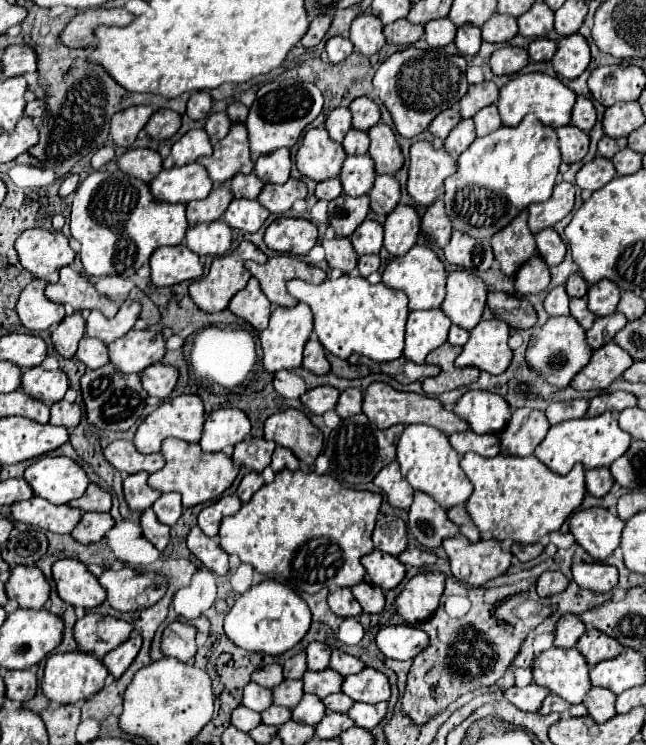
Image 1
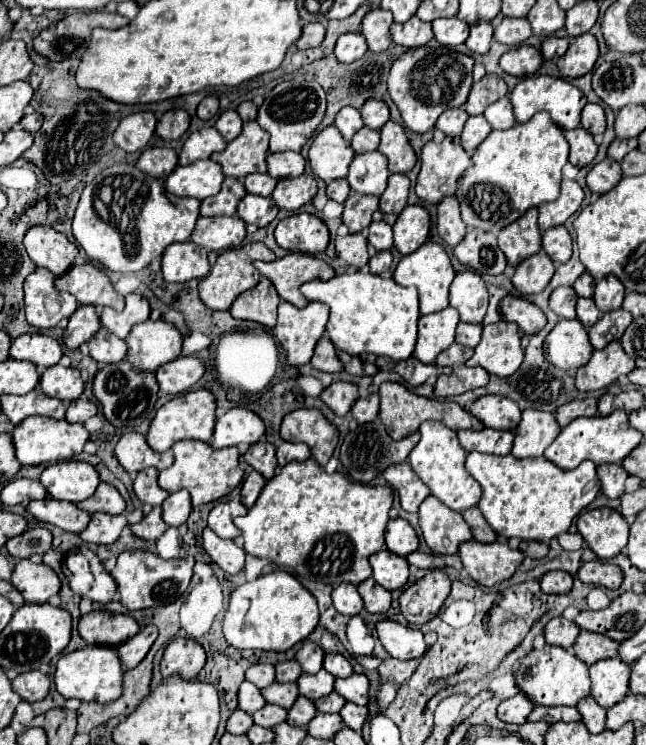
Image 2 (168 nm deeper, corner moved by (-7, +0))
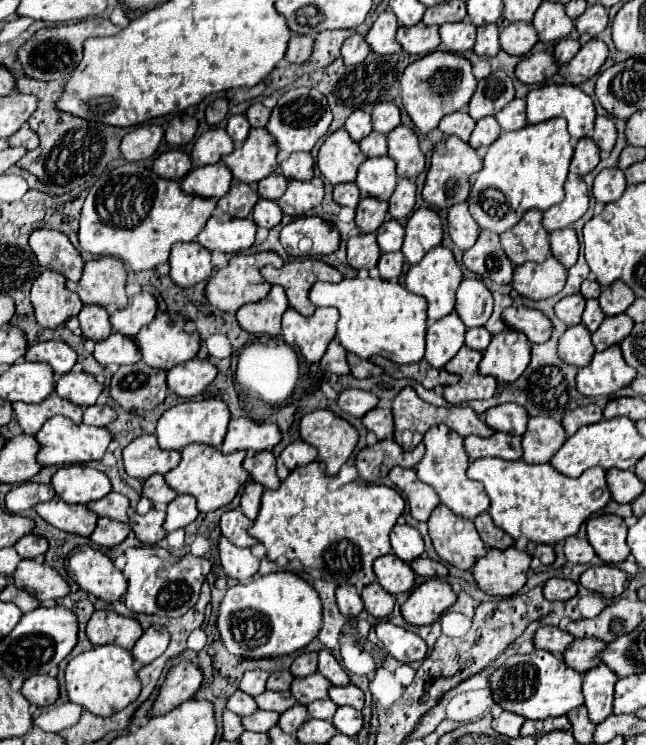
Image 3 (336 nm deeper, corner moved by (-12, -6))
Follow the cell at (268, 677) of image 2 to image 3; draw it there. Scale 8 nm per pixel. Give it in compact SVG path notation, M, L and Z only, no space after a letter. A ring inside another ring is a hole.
M260 669L246 671L242 681L240 681L240 689L246 691L248 695L256 697L266 689L266 681L268 681L268 673L266 671L260 671Z

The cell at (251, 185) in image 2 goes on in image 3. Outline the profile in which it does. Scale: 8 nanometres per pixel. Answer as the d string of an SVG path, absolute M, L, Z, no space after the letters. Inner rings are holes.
M268 175L262 181L258 181L258 195L264 199L278 201L286 191L286 183L288 181L282 175Z

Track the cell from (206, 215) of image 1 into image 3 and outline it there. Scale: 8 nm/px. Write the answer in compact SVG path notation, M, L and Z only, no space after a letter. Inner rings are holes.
M234 181L228 195L218 199L216 209L222 213L228 213L230 217L248 217L258 199L260 199L258 193L250 185Z

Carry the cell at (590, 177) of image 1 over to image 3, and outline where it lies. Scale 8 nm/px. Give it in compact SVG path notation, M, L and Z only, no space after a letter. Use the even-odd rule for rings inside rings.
M610 167L610 169L602 169L596 179L594 179L594 197L596 201L608 203L608 201L616 201L622 197L626 189L626 177L624 171L618 167Z

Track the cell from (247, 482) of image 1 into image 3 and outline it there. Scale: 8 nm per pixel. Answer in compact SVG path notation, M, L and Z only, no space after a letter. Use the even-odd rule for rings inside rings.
M250 481L250 483L246 485L246 489L244 489L244 493L242 493L242 499L240 499L240 509L244 511L246 517L256 519L258 509L260 509L262 493L264 493L264 487L260 487L260 483Z

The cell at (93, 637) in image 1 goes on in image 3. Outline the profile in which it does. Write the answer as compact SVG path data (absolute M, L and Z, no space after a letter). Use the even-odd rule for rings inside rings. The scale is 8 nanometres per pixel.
M94 611L86 627L86 635L92 645L116 643L126 651L134 647L142 633L144 631L136 619L118 615L114 611Z

